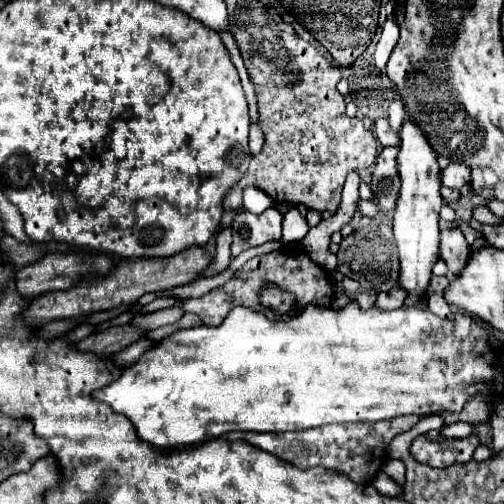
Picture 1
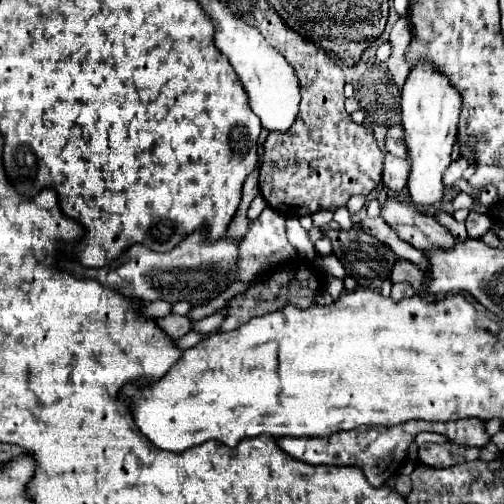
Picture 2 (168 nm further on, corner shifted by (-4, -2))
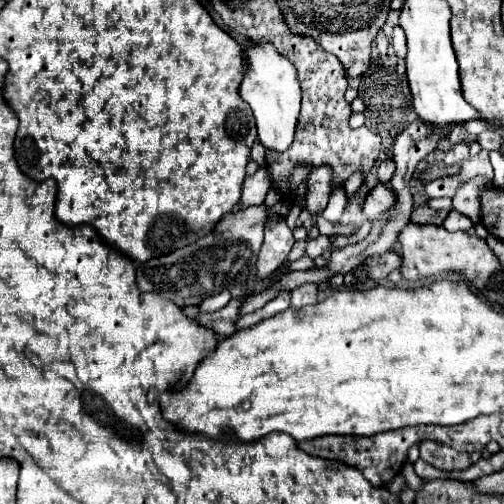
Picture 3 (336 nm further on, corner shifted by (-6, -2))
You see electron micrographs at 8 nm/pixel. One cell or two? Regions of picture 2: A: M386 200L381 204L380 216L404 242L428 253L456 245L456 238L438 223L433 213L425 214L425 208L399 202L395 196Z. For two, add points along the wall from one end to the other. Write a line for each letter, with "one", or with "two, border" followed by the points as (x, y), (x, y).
A: one

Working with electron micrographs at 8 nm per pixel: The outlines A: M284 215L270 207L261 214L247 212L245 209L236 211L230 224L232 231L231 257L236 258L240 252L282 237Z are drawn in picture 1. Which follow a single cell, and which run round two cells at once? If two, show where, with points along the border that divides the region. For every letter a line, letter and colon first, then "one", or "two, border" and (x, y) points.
A: one

